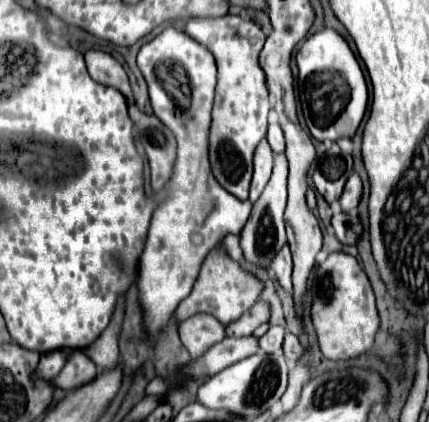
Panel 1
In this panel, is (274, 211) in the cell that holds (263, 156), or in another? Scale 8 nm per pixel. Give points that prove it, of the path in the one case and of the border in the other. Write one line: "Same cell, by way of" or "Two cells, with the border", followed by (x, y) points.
Two cells, with the border (253, 204), (257, 201), (257, 198), (260, 198), (262, 191), (264, 191), (264, 187), (268, 184), (268, 181), (270, 180), (274, 166), (275, 154)

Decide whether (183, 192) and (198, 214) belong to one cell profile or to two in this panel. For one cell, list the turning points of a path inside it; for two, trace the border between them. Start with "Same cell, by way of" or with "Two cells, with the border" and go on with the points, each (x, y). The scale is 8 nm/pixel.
Same cell, by way of (191, 203)

